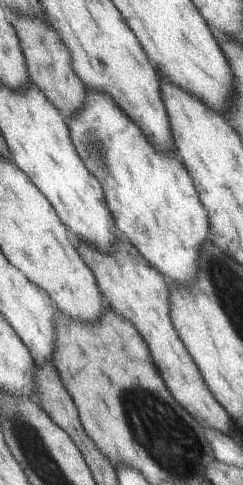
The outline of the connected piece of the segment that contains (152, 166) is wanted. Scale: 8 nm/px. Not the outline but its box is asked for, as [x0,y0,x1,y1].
[65,89,209,284]

